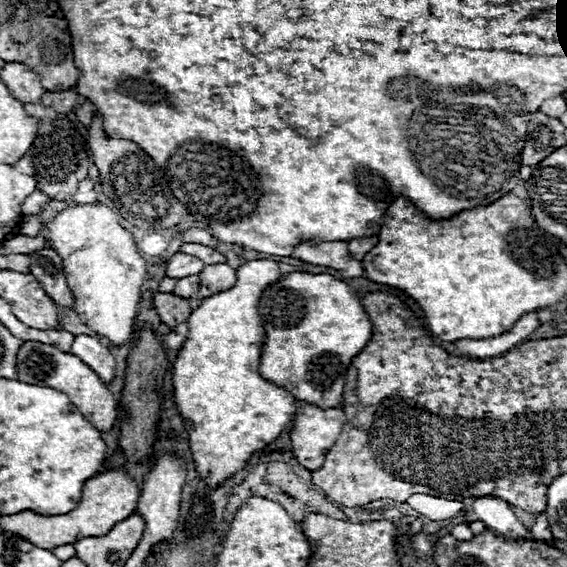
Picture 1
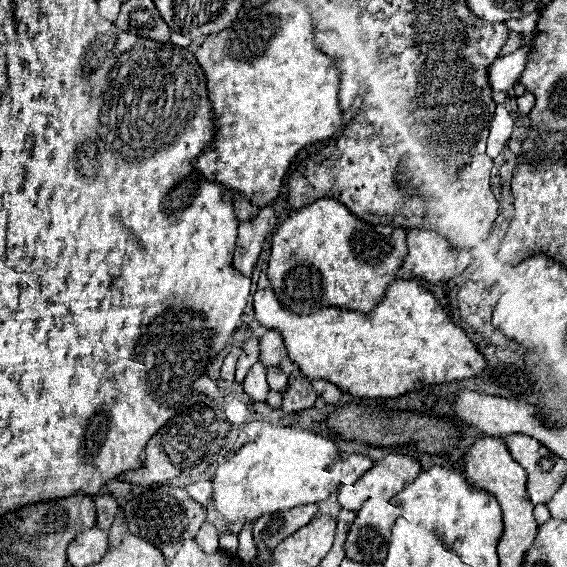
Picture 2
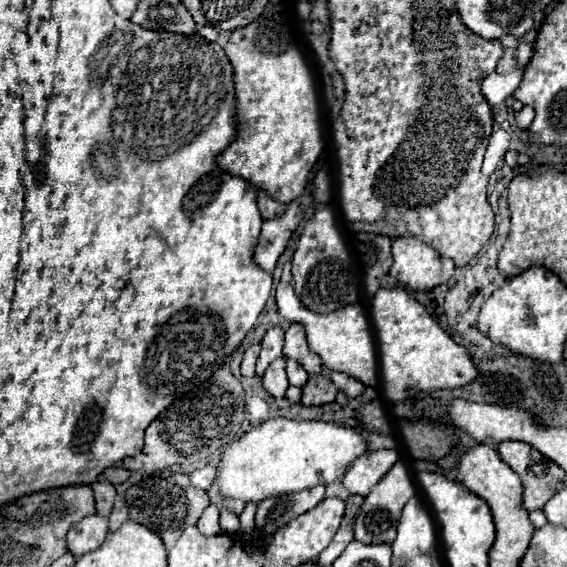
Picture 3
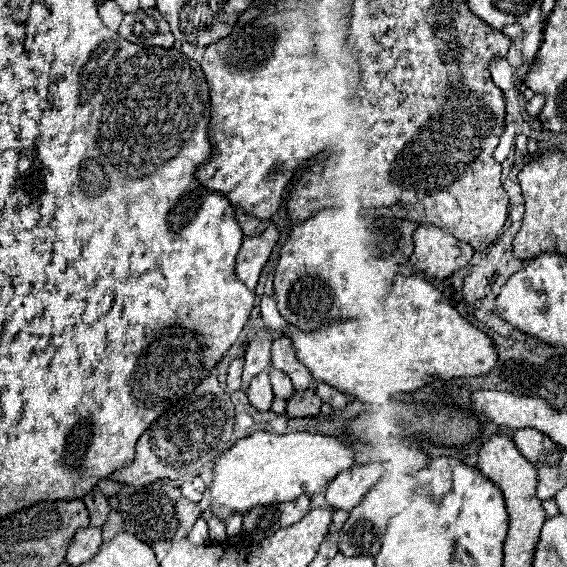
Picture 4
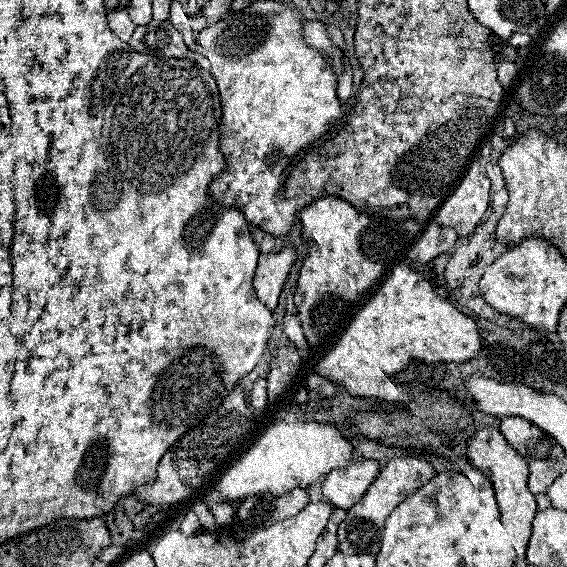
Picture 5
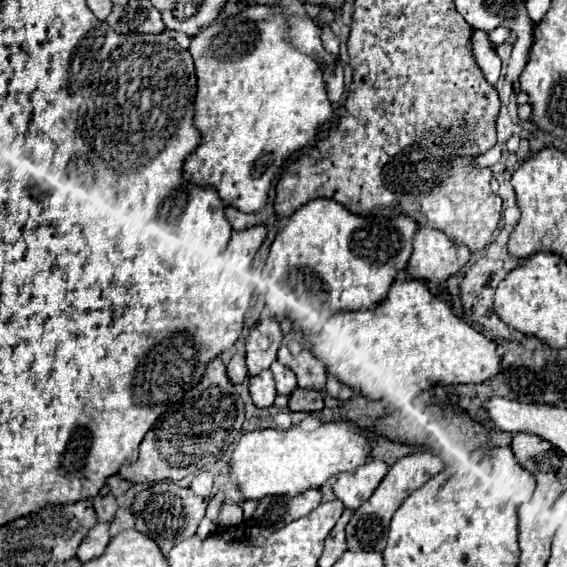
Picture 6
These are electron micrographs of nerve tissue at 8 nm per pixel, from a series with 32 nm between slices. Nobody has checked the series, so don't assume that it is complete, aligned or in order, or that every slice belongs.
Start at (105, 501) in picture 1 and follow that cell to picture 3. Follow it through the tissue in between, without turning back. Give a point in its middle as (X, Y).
(483, 471)

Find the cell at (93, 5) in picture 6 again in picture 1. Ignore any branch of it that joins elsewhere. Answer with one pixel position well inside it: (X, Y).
(554, 107)

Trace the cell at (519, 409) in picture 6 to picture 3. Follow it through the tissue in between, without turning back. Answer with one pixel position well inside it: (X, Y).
(489, 424)

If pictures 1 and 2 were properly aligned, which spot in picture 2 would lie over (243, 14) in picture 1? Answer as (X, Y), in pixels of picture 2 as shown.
(25, 325)

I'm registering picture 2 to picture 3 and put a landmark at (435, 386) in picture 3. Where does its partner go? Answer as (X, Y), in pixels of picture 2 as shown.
(448, 380)

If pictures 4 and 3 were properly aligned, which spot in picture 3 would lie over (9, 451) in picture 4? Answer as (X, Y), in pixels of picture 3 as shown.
(13, 441)

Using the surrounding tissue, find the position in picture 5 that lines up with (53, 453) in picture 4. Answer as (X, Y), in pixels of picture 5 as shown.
(71, 468)

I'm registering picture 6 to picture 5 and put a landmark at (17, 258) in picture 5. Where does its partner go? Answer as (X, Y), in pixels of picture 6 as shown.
(9, 243)

